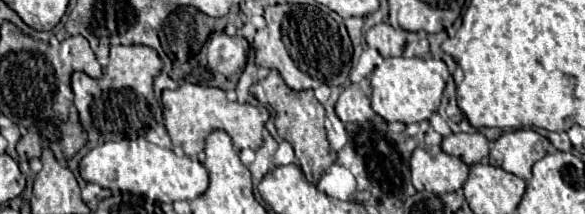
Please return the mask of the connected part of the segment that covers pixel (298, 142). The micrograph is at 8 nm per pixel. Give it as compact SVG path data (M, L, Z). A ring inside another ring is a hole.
M270 71L264 81L251 87L250 93L260 103L270 103L270 107L274 107L278 135L282 139L286 139L294 147L299 166L304 171L306 179L310 183L318 183L318 179L322 177L322 173L326 171L326 167L330 167L335 162L337 155L331 149L328 139L326 139L326 129L324 129L326 115L324 115L322 103L314 97L314 91L312 89L292 91L282 81L282 77L280 77L278 71ZM310 101L314 101L314 103L310 103Z

